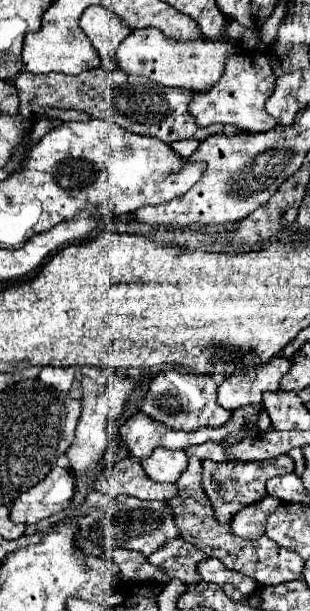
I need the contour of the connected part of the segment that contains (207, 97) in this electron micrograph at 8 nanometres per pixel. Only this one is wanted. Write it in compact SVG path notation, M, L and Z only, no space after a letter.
M253 51L244 56L232 56L226 62L226 72L218 84L214 84L206 94L194 94L190 104L190 114L196 118L200 126L210 124L230 124L238 126L244 132L266 132L278 122L266 114L266 98L270 98L274 90L274 70L269 59L262 53Z

